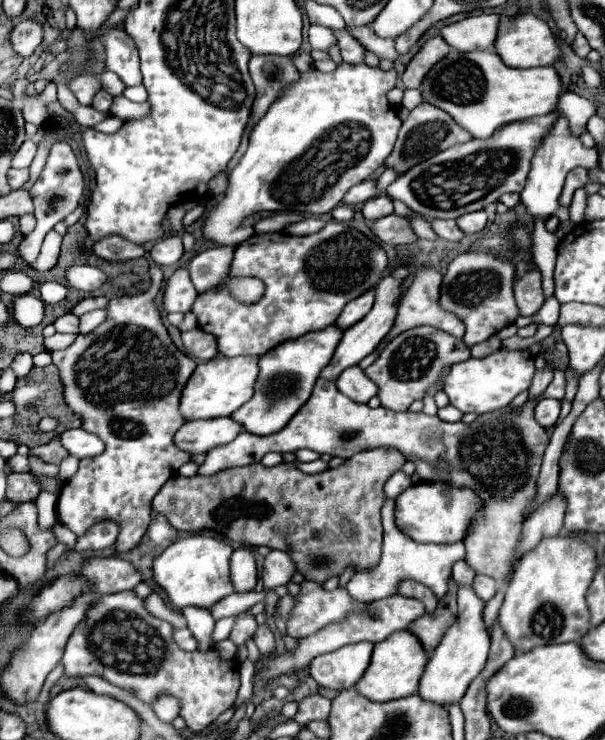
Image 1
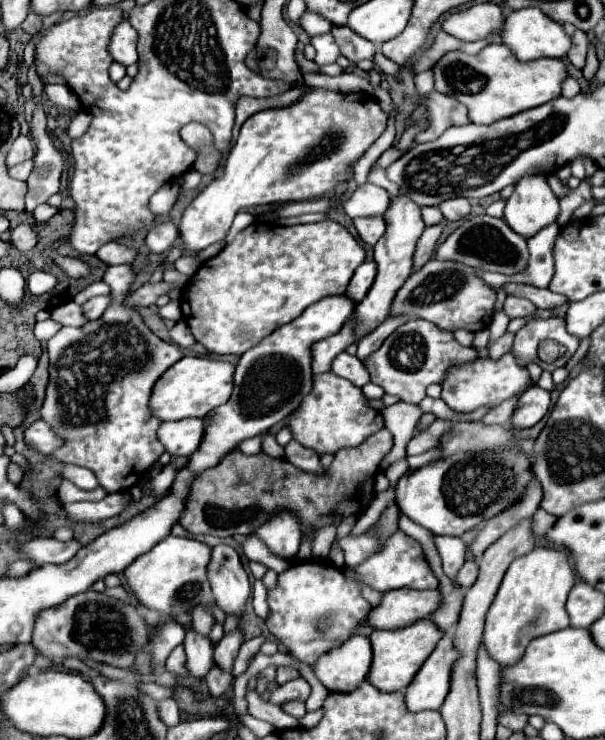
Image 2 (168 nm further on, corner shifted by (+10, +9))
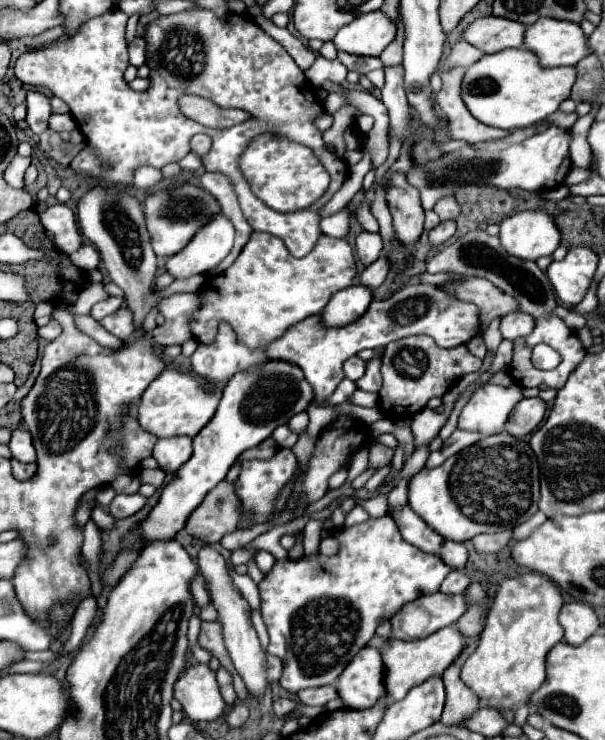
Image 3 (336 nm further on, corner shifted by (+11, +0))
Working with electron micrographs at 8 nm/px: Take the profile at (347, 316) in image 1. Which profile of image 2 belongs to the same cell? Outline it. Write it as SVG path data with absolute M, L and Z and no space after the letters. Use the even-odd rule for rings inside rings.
M363 262L355 270L355 274L353 274L353 278L351 278L349 286L347 286L345 296L349 300L353 300L355 304L361 302L361 298L365 298L365 294L369 292L373 280L375 280L375 262Z

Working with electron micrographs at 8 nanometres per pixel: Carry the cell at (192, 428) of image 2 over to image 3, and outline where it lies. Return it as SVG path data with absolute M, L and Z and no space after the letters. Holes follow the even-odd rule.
M172 437L158 439L154 445L152 457L158 461L158 467L166 473L174 473L180 469L192 455L192 439L190 437Z

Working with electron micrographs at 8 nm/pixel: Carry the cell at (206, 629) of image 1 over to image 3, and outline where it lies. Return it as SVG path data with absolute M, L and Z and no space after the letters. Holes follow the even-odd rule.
M190 665L176 681L174 697L194 723L216 721L226 715L226 703L218 691L216 673L208 665Z

